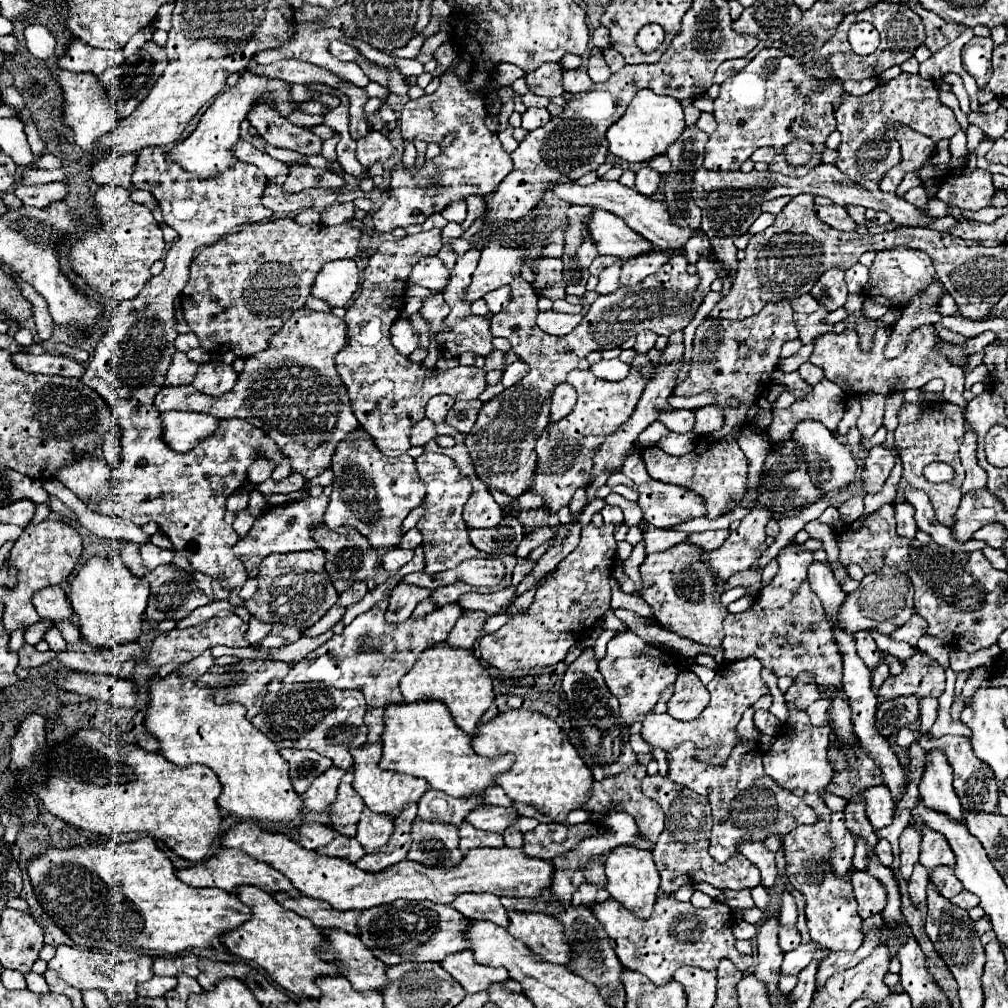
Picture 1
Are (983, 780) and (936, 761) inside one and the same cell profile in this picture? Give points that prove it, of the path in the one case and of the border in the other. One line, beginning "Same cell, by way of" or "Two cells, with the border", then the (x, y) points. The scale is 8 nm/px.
Two cells, with the border (926, 751), (933, 749), (942, 750), (948, 757), (948, 762), (953, 770), (953, 789), (960, 799), (964, 812)

